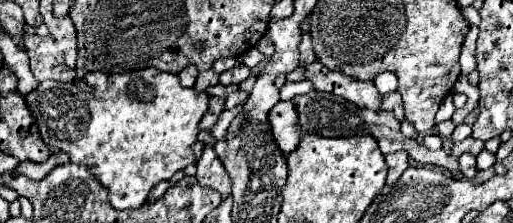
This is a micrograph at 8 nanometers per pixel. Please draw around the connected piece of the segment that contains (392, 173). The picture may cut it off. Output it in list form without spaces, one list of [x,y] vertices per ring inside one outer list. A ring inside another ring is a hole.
[[[389,153],[385,155],[385,163],[387,163],[387,185],[397,183],[397,179],[401,177],[401,173],[409,167],[409,155],[407,153]]]

